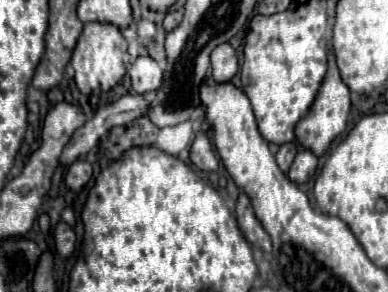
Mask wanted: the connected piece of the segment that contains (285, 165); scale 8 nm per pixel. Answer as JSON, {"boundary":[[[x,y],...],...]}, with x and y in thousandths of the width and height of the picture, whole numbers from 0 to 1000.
{"boundary":[[[742,486],[742,493],[727,493],[727,500],[722,500],[722,514],[716,514],[716,527],[711,527],[711,555],[716,555],[716,568],[722,568],[732,589],[742,589],[742,575],[747,575],[763,521],[768,521],[768,514],[763,514],[763,486]]]}

